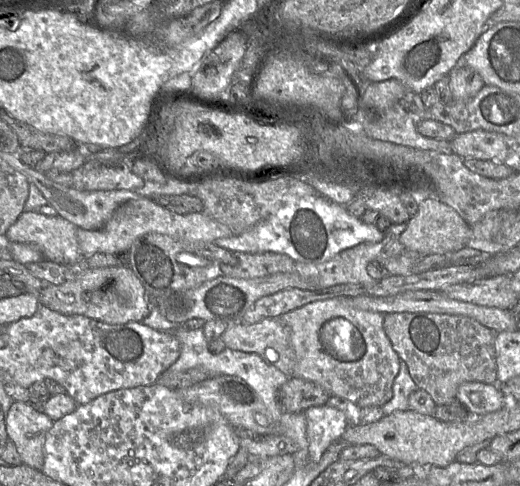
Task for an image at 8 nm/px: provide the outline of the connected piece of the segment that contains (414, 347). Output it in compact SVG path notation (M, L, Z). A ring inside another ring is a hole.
M428 312L387 313L383 316L383 328L417 387L428 392L436 405L456 400L458 387L465 382L499 386L496 333L478 321L462 315Z

